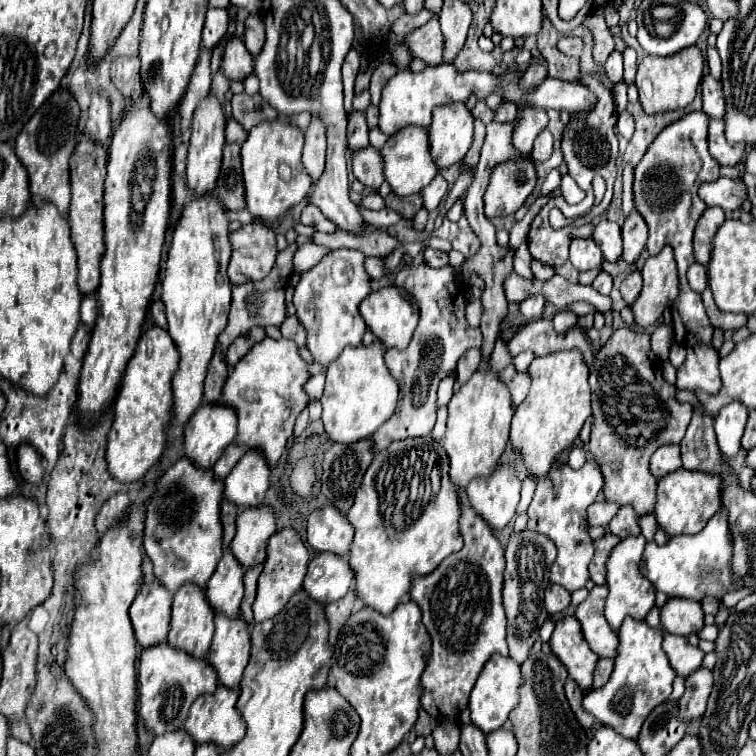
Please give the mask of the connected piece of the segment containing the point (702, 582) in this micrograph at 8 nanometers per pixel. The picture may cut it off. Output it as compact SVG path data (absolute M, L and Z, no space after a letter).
M721 508L707 526L693 536L673 536L663 546L655 542L647 542L641 562L641 574L667 596L681 596L691 600L703 600L703 596L711 594L723 598L727 590L741 590L741 582L733 582L729 572L731 560L731 536L729 524L725 516L725 508Z

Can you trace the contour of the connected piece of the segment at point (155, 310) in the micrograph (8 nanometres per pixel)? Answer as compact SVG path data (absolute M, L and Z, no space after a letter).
M153 300L153 304L151 304L151 314L153 314L153 318L155 318L155 322L157 322L159 326L167 328L167 318L165 318L165 306L163 306L163 302L161 302L161 300Z

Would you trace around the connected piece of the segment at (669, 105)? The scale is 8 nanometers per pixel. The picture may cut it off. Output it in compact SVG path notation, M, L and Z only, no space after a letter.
M697 46L693 48L683 48L677 52L677 56L645 56L639 62L637 70L637 90L639 90L639 102L643 104L643 110L647 114L661 114L669 110L679 110L685 108L693 102L701 76L703 76L705 60L703 54Z

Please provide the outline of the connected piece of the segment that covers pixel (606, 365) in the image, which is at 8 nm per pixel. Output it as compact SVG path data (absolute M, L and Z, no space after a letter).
M619 328L603 344L589 376L593 428L589 452L603 474L603 494L607 502L629 504L635 514L653 512L657 500L657 478L649 472L649 458L657 446L681 444L693 408L675 400L675 386L663 380L661 358L653 354L649 334Z

